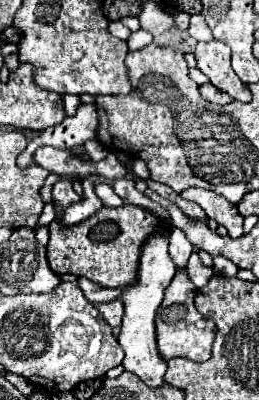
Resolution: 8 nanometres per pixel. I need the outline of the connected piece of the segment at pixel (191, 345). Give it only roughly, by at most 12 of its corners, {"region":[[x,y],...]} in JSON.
{"region":[[177,271],[157,311],[169,361],[211,359],[215,323],[197,313],[195,285]]}

